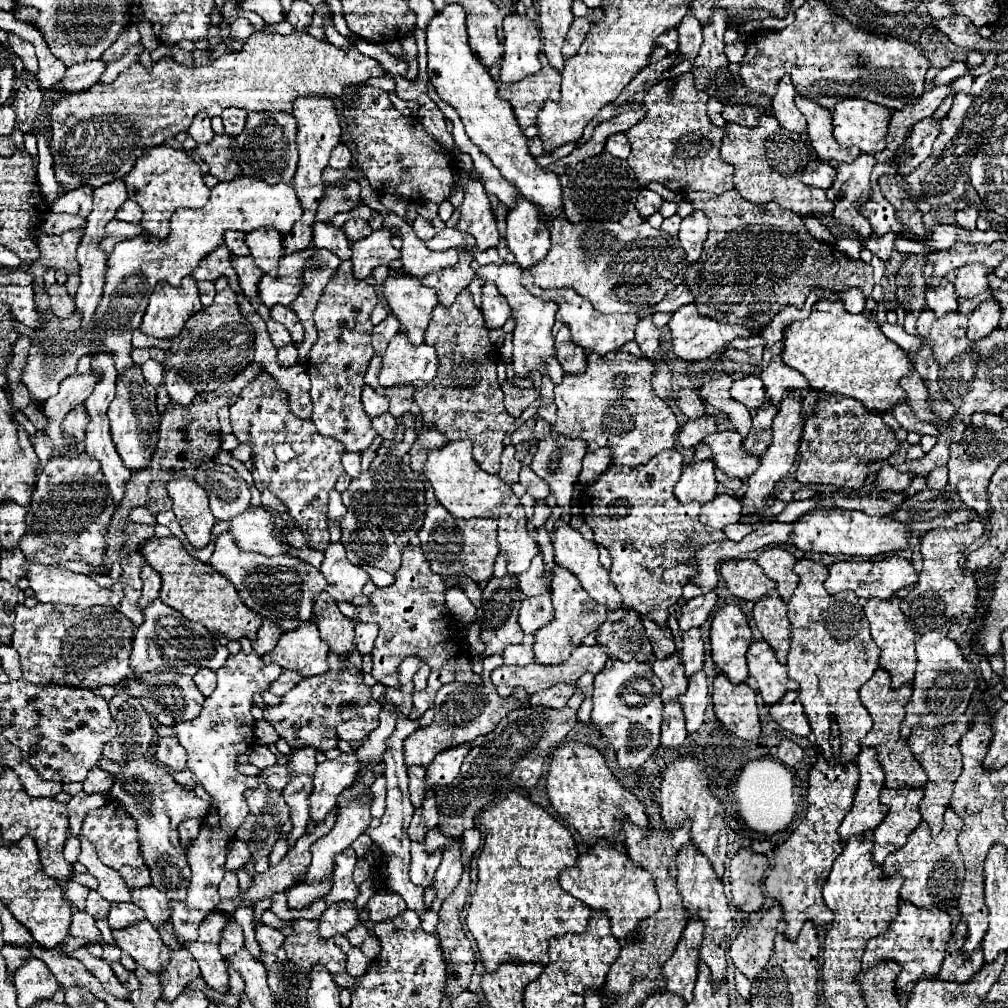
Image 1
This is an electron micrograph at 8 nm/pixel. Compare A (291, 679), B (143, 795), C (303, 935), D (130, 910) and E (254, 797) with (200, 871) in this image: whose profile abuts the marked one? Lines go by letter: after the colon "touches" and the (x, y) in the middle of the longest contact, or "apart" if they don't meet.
A: touches (275, 679)
B: touches (190, 877)
C: apart
D: apart
E: touches (247, 803)

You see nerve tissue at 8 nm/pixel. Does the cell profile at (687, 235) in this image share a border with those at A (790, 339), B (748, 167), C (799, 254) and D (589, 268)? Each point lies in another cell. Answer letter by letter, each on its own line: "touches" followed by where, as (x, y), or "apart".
A: apart
B: apart
C: touches (707, 234)
D: touches (683, 250)

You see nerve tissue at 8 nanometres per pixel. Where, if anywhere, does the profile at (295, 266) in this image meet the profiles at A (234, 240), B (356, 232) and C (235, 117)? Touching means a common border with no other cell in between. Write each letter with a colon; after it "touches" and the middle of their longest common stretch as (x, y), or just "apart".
A: apart
B: apart
C: apart

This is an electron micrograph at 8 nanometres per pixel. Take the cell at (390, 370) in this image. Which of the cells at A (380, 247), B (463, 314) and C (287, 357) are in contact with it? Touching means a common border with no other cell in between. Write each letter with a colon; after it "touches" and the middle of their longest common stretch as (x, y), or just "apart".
A: apart
B: touches (437, 358)
C: apart

